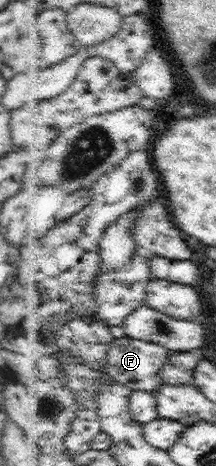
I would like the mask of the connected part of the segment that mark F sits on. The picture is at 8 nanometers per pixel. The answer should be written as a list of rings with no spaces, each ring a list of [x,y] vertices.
[[[124,337],[116,339],[110,350],[107,368],[116,381],[134,390],[156,392],[164,385],[160,370],[173,351],[158,343]]]

